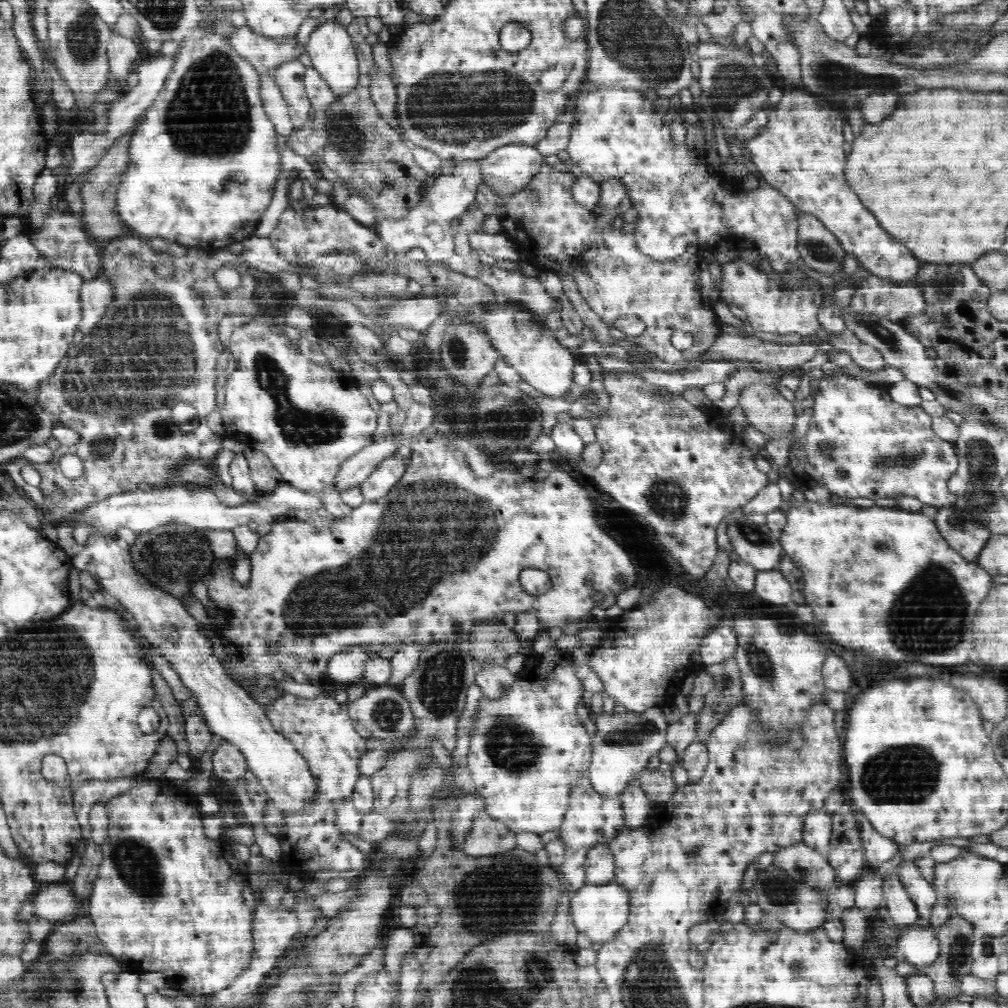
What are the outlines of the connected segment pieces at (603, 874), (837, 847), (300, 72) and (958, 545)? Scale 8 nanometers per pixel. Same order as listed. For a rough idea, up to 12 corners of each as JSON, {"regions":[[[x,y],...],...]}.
{"regions":[[[609,845],[587,854],[586,884],[603,885],[615,878]],[[845,802],[831,814],[826,858],[840,883],[867,869],[854,810]],[[283,63],[276,70],[293,130],[311,109],[303,83],[307,68]],[[955,505],[938,510],[935,524],[944,541],[966,561],[978,558],[992,532],[974,517],[953,527]]]}

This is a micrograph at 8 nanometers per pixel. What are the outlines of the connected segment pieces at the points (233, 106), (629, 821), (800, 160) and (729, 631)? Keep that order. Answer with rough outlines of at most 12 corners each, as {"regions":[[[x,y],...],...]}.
{"regions":[[[201,27],[132,134],[116,213],[252,237],[282,172],[260,73]],[[638,778],[620,800],[626,827],[640,828],[653,808]],[[788,92],[733,139],[752,171],[837,236],[864,275],[920,260],[846,182],[844,116]],[[720,624],[702,639],[704,666],[734,659],[737,636]]]}

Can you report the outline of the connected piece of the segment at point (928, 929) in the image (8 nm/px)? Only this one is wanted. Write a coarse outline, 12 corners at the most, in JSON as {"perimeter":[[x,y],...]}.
{"perimeter":[[910,925],[895,942],[898,964],[924,972],[939,955],[936,928]]}

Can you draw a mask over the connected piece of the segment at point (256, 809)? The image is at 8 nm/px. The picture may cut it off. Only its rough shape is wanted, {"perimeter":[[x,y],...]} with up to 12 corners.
{"perimeter":[[250,769],[238,778],[236,800],[246,824],[266,826],[271,799]]}

